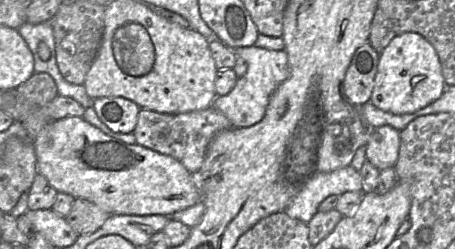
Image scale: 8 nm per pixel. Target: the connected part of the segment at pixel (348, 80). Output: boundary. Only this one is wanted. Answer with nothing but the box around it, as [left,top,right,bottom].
[343,43,379,106]

